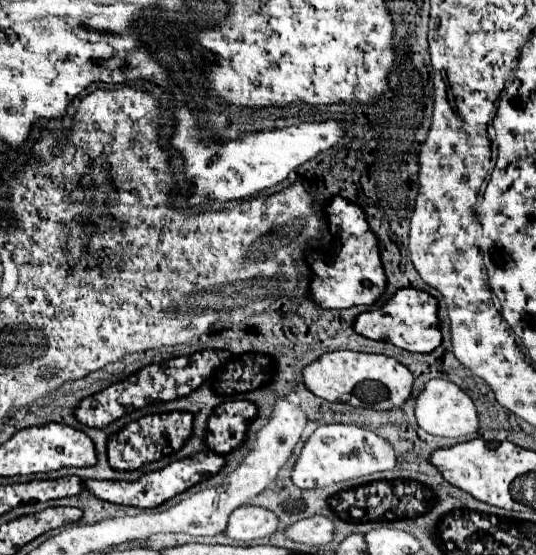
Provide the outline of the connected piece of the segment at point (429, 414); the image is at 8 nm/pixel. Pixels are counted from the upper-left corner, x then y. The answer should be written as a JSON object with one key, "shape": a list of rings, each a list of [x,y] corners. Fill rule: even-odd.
{"shape":[[[430,379],[424,383],[420,395],[416,397],[414,415],[416,415],[418,425],[430,435],[464,437],[478,431],[478,413],[472,399],[458,385],[446,379]]]}

